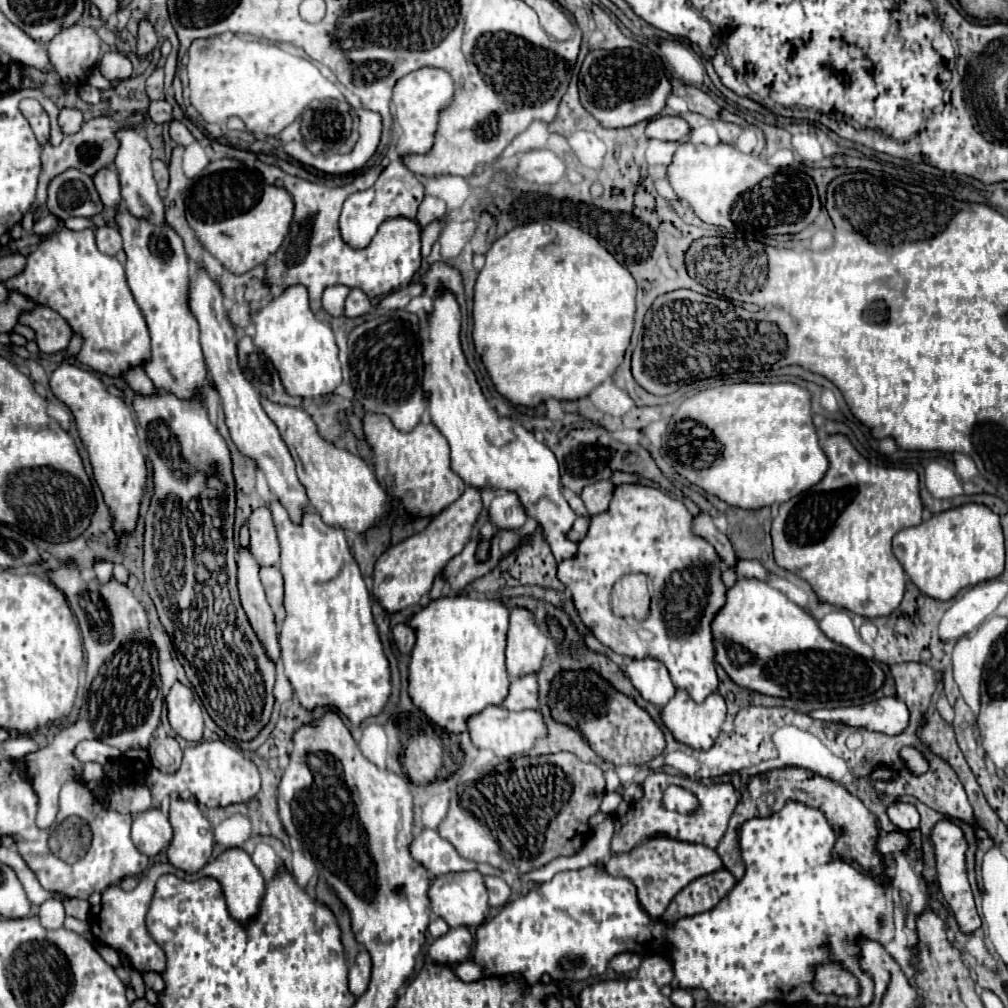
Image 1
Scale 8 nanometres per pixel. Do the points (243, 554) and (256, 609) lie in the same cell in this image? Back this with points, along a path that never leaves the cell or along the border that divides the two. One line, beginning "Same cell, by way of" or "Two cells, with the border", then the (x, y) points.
Same cell, by way of (252, 610)

